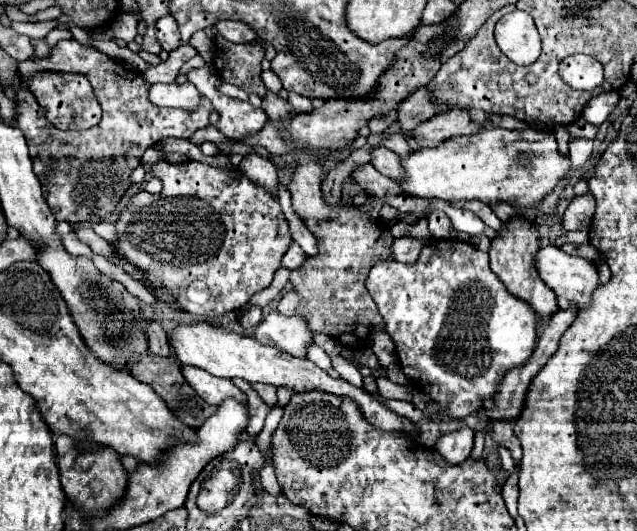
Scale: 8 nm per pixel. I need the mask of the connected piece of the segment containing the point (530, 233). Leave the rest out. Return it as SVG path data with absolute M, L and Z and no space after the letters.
M516 217L510 223L506 223L504 231L498 233L498 237L492 241L490 247L490 267L496 273L496 277L504 283L504 287L508 289L510 295L526 301L534 313L536 319L552 319L552 315L558 311L558 303L556 303L556 295L554 291L550 291L550 287L546 287L542 283L542 279L536 273L534 267L534 255L538 251L538 231L524 219L524 217Z

